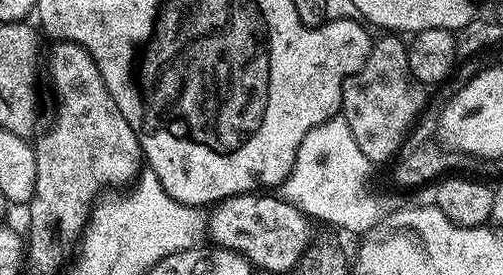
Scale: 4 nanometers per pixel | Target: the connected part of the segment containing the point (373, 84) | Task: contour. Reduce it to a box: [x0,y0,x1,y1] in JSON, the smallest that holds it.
[340,36,427,164]

